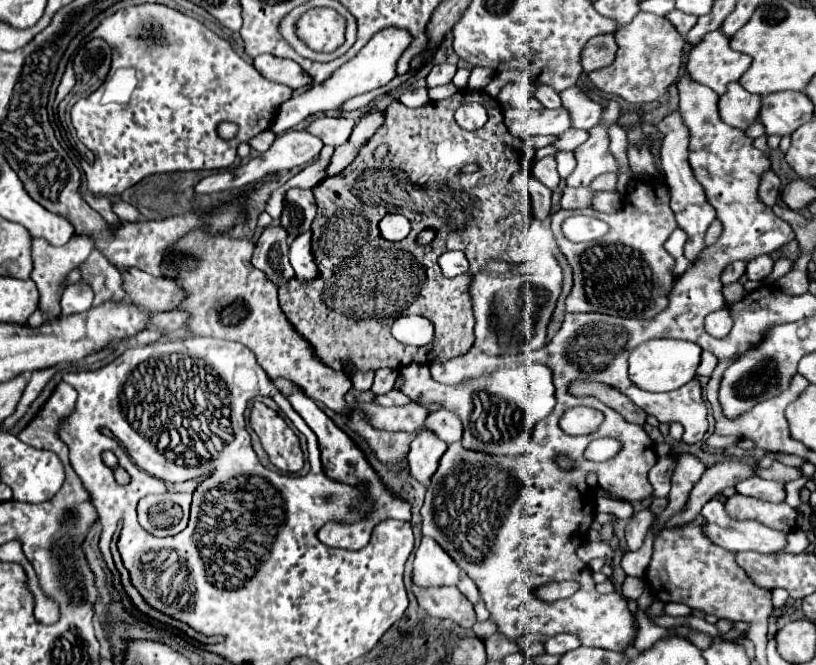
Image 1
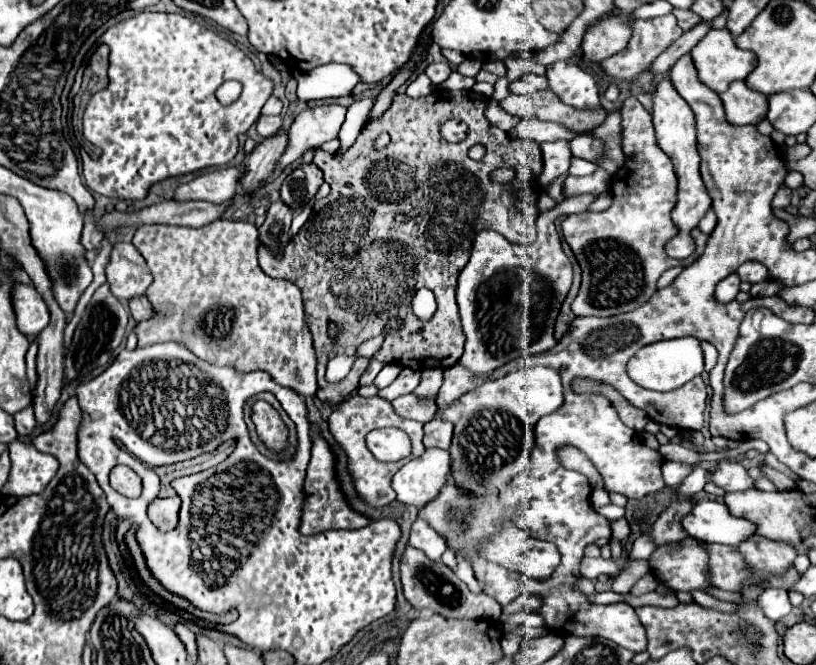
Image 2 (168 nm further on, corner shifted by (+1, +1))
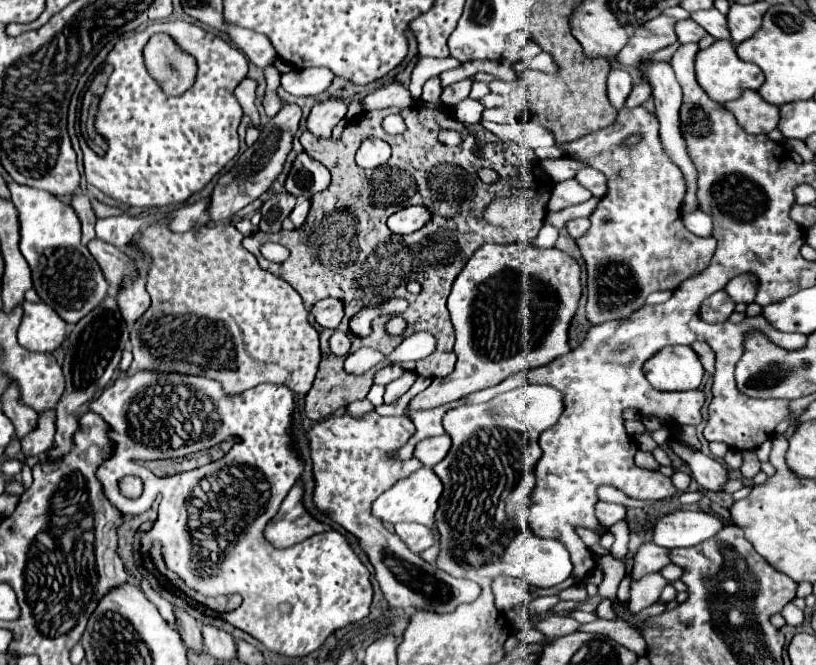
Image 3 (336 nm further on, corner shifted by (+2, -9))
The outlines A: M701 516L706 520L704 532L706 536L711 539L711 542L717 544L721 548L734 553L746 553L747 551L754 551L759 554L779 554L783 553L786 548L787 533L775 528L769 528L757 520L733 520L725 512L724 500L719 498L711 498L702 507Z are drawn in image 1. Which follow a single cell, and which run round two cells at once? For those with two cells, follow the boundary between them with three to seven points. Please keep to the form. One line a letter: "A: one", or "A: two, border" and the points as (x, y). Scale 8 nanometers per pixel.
A: one

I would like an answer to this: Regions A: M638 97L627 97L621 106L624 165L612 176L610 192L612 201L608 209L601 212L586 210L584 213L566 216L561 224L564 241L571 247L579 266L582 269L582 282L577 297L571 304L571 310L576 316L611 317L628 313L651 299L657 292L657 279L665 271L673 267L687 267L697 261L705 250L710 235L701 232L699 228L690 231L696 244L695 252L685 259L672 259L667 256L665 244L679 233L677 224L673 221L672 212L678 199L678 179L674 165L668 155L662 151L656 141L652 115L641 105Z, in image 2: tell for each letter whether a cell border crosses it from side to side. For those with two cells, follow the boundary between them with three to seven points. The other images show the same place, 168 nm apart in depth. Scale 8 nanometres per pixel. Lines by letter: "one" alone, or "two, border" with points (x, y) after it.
A: one

